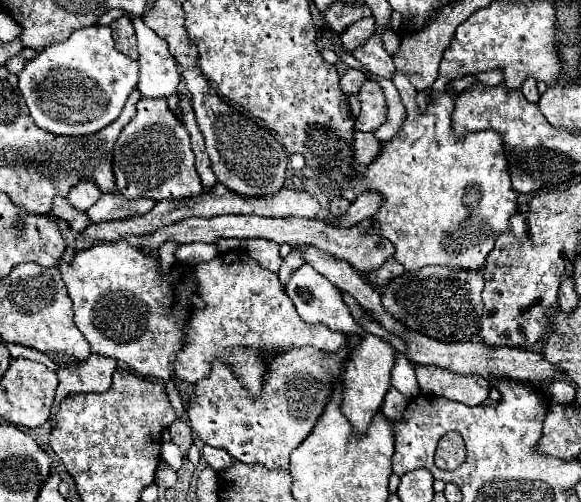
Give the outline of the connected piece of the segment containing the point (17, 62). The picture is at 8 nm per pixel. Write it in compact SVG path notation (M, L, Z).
M22 49L14 59L8 59L6 61L6 67L8 67L8 71L10 73L14 73L14 75L18 75L22 69L24 69L24 65L30 61L30 59L34 59L38 55L38 51L36 49Z

